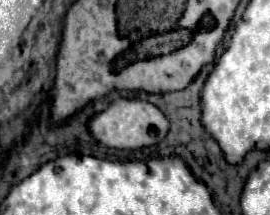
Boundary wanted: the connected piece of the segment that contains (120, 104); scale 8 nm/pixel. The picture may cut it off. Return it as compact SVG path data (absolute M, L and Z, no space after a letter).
M117 99L105 111L95 115L89 123L91 135L111 149L141 149L157 145L169 131L169 121L165 115L151 103L135 101L135 99Z

